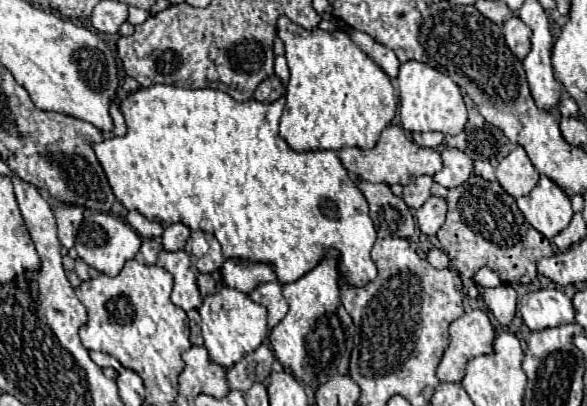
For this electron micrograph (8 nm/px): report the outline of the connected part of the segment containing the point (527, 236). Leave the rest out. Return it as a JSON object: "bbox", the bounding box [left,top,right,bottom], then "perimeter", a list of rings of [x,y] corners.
{"bbox":[432,175,552,285],"perimeter":[[[472,175],[466,183],[454,189],[432,185],[432,195],[448,203],[446,223],[438,231],[442,251],[448,253],[452,267],[466,279],[472,279],[478,269],[488,267],[500,275],[504,283],[528,285],[536,279],[534,261],[552,257],[552,245],[542,237],[520,213],[516,199],[508,195],[498,181],[486,181]]]}

